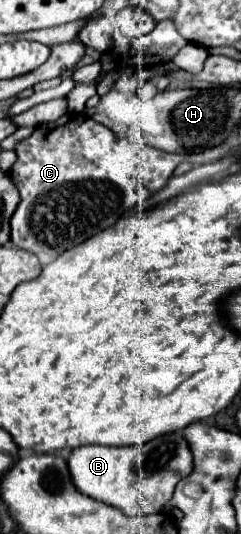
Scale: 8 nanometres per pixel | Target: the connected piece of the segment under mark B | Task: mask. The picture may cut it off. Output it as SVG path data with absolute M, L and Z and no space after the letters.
M177 430L159 436L145 446L79 446L79 450L73 450L67 458L67 468L73 486L81 494L113 506L129 518L137 518L161 512L161 508L171 500L177 482L191 474L191 450L183 432Z

